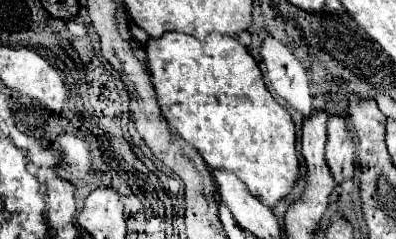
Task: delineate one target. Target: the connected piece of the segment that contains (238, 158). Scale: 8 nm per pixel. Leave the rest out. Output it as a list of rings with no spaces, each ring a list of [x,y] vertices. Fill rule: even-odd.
[[[167,33],[159,39],[149,39],[145,53],[149,59],[151,83],[157,91],[163,115],[175,133],[197,147],[209,167],[235,173],[251,191],[251,195],[255,195],[263,205],[271,209],[291,193],[301,173],[301,161],[297,157],[295,145],[297,135],[291,113],[267,91],[261,69],[237,39],[221,33],[211,33],[201,41],[187,33]]]

